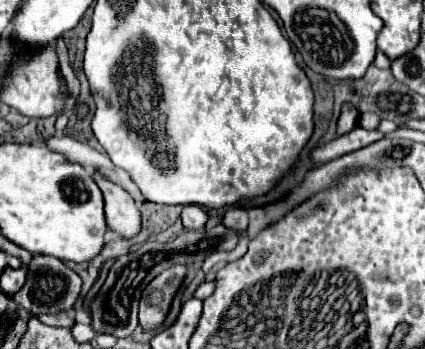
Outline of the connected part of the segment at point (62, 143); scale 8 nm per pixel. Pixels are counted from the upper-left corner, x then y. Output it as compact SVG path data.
M63 135L63 137L51 137L47 141L47 147L57 151L57 153L63 153L69 161L75 161L75 163L91 169L91 171L101 171L107 179L111 179L113 183L117 183L119 187L129 191L129 195L135 197L137 203L145 203L147 201L143 197L143 193L137 191L137 185L131 181L131 177L123 169L115 167L107 155L95 151L87 143L81 143L81 141L73 139L73 137Z

